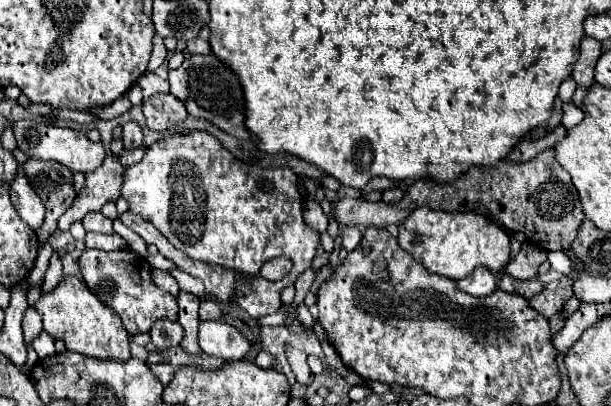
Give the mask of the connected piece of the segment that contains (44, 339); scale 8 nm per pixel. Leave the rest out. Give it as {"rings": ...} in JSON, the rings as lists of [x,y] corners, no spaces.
{"rings":[[[41,332],[41,334],[39,334],[39,338],[35,338],[35,340],[31,342],[31,346],[33,346],[33,348],[35,348],[35,352],[39,354],[39,358],[45,358],[45,356],[55,354],[53,342],[55,342],[55,340],[53,340],[47,332]]]}

